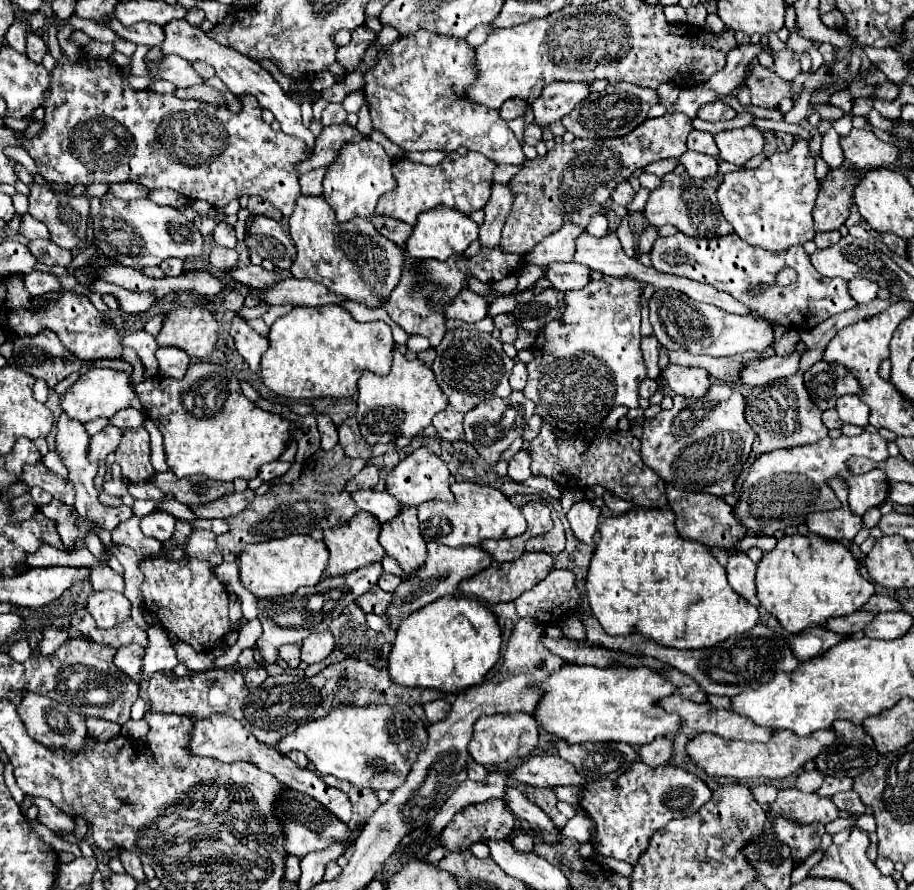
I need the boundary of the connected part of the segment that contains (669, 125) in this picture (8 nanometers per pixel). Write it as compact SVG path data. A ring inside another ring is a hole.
M679 112L665 114L661 118L647 118L639 128L629 132L621 138L575 138L571 144L557 144L553 150L547 152L547 156L537 156L535 160L527 160L521 170L511 178L511 186L515 188L515 204L513 210L505 222L503 236L501 236L501 248L503 252L513 254L529 254L535 244L539 244L545 236L557 232L563 222L573 222L585 228L589 224L589 218L593 214L605 214L601 208L609 194L615 190L615 186L623 180L627 180L635 170L663 158L677 158L683 152L687 152L687 134L693 130L691 118L683 116Z

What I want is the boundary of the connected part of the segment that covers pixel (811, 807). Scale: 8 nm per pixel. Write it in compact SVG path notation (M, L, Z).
M789 788L789 790L779 790L779 796L769 806L767 814L771 816L771 820L781 816L787 820L797 820L801 824L811 824L811 822L829 824L839 816L839 810L831 798L817 796L815 792L805 794L799 792L797 788Z

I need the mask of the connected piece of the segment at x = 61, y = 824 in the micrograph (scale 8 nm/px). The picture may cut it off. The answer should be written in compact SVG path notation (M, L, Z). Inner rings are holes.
M33 798L33 804L39 810L37 820L41 824L45 824L49 830L55 830L55 832L73 832L71 818L65 812L59 812L59 808L55 808L47 798Z

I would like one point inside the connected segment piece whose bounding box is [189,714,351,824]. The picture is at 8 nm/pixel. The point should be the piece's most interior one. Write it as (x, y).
(220, 736)

